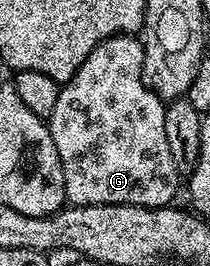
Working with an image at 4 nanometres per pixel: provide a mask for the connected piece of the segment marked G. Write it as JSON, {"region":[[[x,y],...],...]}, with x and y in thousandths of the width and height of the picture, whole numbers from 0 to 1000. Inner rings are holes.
{"region":[[[543,132],[448,177],[371,271],[281,338],[267,410],[229,436],[229,466],[300,624],[319,767],[800,778],[833,759],[857,647],[824,613],[781,508],[795,391],[676,297],[681,229],[671,143]]]}

